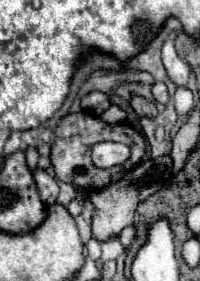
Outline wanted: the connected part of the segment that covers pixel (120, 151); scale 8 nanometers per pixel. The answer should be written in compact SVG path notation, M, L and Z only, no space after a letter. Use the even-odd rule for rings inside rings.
M96 143L92 147L92 161L96 167L106 169L106 167L114 167L120 165L128 159L130 155L126 153L126 149L120 143Z

